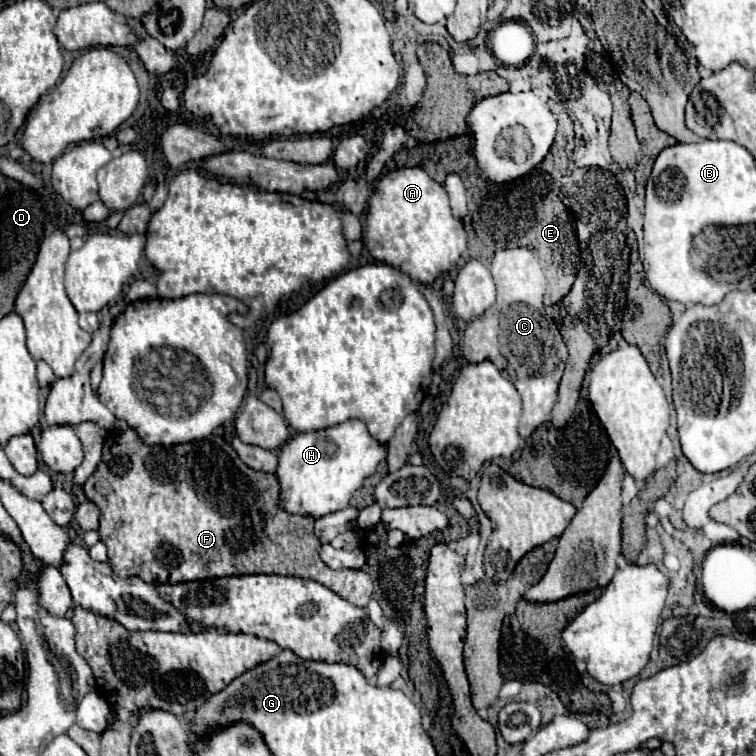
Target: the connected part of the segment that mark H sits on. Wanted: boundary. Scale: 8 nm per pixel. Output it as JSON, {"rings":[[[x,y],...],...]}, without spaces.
{"rings":[[[349,419],[345,423],[339,423],[329,429],[311,431],[311,433],[299,433],[291,441],[283,445],[283,453],[279,453],[279,467],[277,467],[277,479],[281,485],[281,507],[291,513],[299,515],[311,515],[311,517],[323,517],[341,509],[349,507],[349,499],[353,493],[363,485],[363,481],[375,473],[377,465],[385,459],[385,447],[373,439],[359,419]]]}

